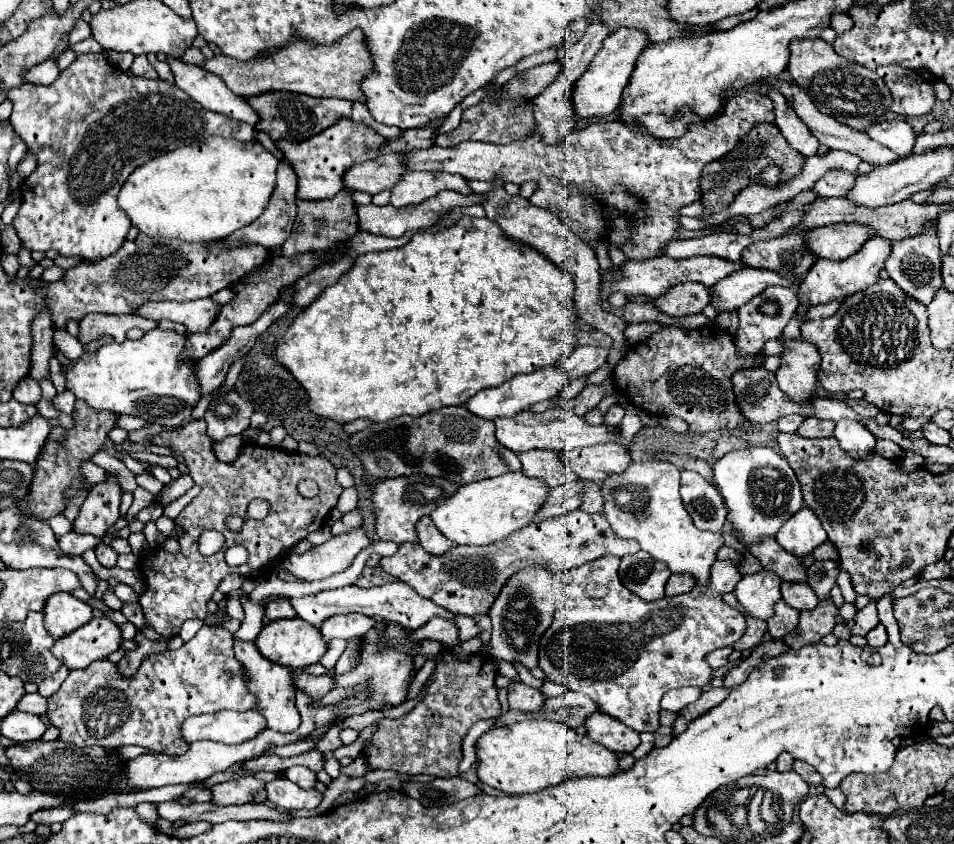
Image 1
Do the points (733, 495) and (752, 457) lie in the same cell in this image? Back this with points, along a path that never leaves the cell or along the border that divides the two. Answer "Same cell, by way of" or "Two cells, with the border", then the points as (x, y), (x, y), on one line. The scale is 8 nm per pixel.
Same cell, by way of (741, 476)

